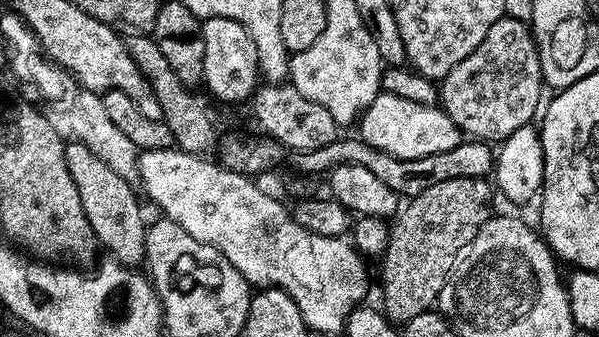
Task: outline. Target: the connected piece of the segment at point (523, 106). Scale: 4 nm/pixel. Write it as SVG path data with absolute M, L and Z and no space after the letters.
M503 17L495 20L487 31L487 36L479 40L479 48L471 52L447 76L439 82L439 105L442 110L455 120L462 135L473 140L504 140L519 128L530 125L538 117L537 105L539 96L543 93L541 76L541 57L537 51L537 39L533 37L532 29L518 18Z

